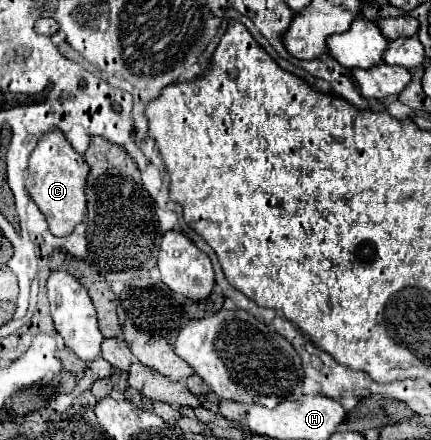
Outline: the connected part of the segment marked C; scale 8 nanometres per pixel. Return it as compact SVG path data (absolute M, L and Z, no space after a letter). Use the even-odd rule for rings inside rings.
M60 130L44 134L30 156L26 190L46 216L50 232L54 236L70 236L72 230L86 220L86 176L88 164L80 154L74 152L70 142Z

